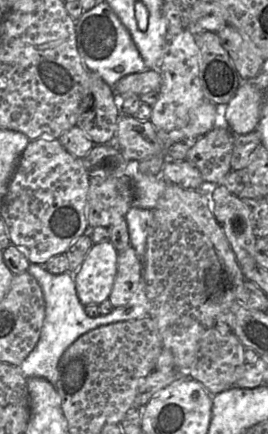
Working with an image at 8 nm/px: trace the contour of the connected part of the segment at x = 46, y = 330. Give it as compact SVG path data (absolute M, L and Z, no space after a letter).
M30 263L28 272L42 288L45 300L45 317L37 345L19 368L26 378L44 378L56 388L58 363L65 350L83 334L98 327L121 321L107 323L107 321L103 322L102 315L96 318L88 317L84 310L85 306L77 296L74 277L71 273L51 274L45 269L45 266L34 263Z

